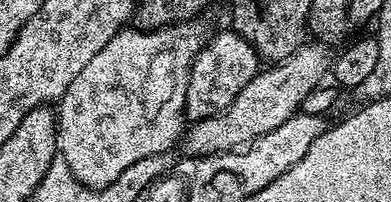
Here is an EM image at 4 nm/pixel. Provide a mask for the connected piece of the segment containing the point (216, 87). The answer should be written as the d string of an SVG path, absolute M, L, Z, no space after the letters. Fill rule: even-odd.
M235 30L227 31L220 32L217 36L215 33L194 58L192 73L188 79L186 116L189 121L204 120L207 116L217 116L224 112L230 102L234 102L234 98L242 94L246 82L250 82L261 71L262 61L250 42L246 42L246 38L239 36Z

